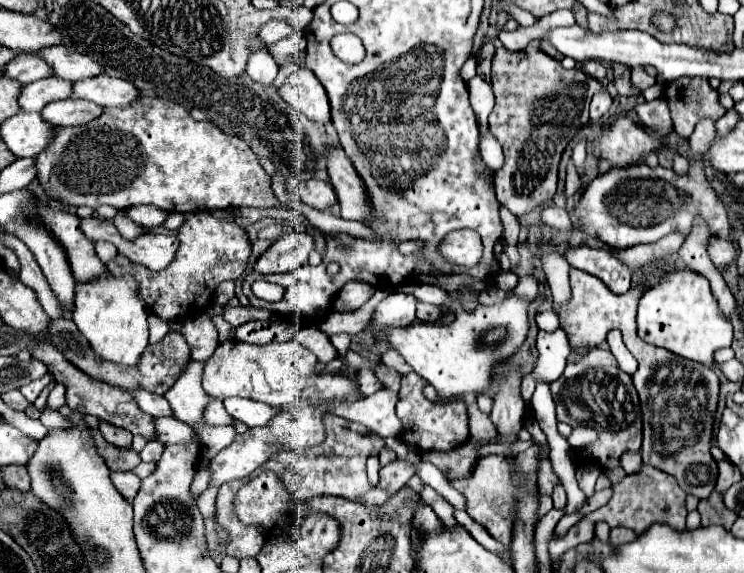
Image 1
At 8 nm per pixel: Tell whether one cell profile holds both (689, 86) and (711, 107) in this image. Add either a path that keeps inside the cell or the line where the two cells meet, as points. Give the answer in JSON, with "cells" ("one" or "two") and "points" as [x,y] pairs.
{"cells":"one","points":[[698,98]]}

